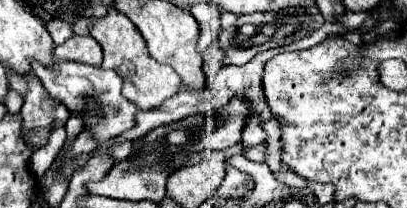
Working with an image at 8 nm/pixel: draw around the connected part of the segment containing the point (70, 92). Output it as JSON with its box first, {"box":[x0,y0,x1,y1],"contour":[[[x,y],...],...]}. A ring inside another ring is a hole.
{"box":[33,61,139,143],"contour":[[[33,61],[33,69],[51,97],[59,99],[71,113],[81,115],[85,129],[91,131],[95,141],[105,143],[113,137],[119,137],[127,129],[135,127],[135,117],[137,117],[139,109],[135,103],[131,103],[131,101],[127,101],[127,97],[123,97],[123,79],[115,71],[105,71],[101,67],[69,63],[69,61],[57,61],[53,69],[47,69],[41,63]],[[99,131],[103,131],[105,137],[97,139]]]}

